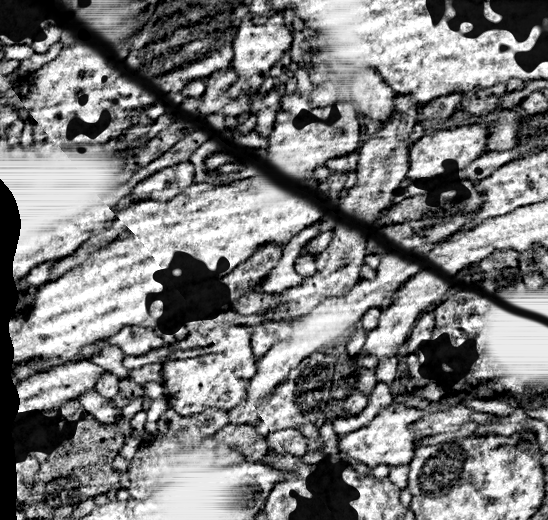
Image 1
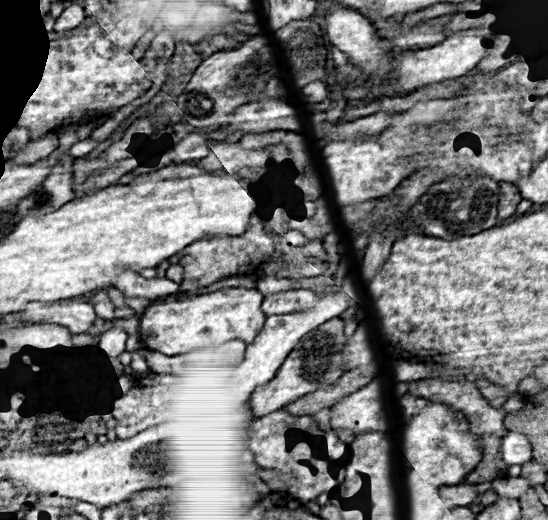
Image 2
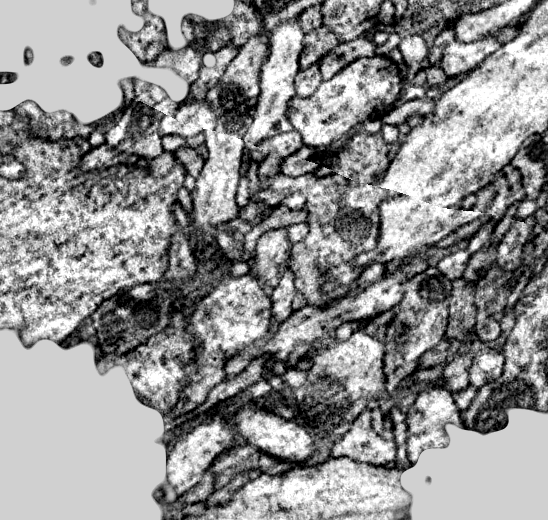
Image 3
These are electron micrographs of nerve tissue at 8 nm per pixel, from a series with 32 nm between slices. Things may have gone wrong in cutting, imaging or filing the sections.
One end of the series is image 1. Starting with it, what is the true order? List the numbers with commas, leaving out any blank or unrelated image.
1, 2, 3

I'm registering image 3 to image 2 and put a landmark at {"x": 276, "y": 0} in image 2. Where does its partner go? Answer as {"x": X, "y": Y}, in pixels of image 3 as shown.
{"x": 372, "y": 441}

